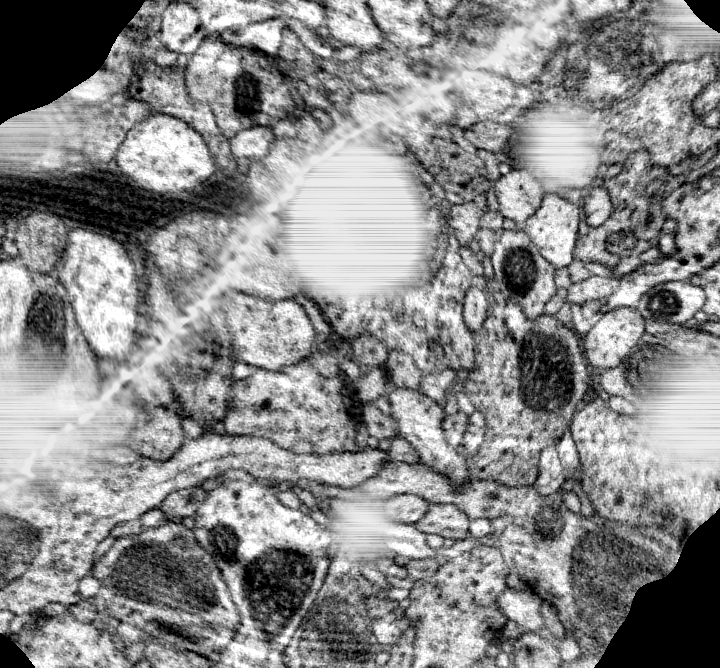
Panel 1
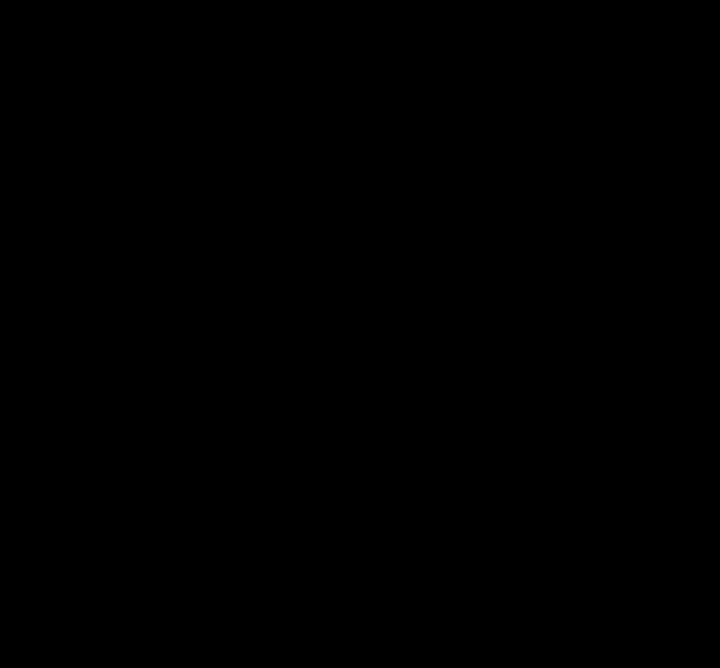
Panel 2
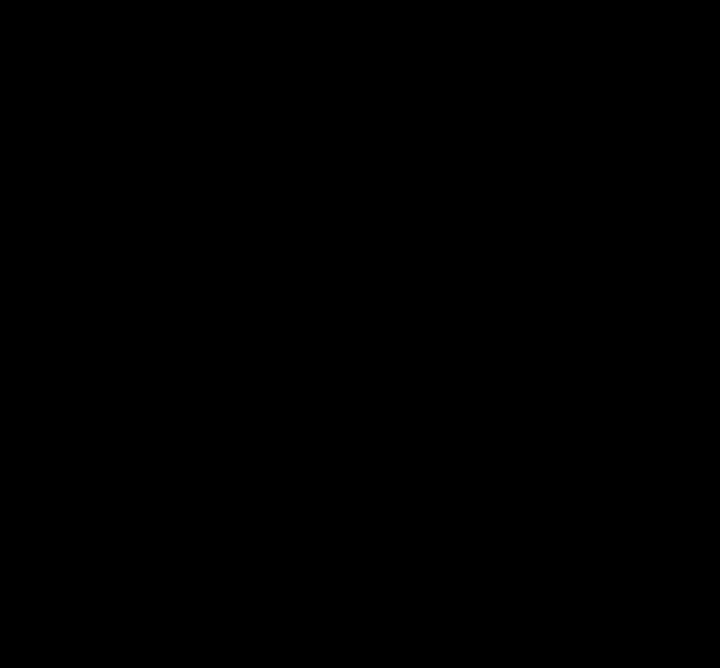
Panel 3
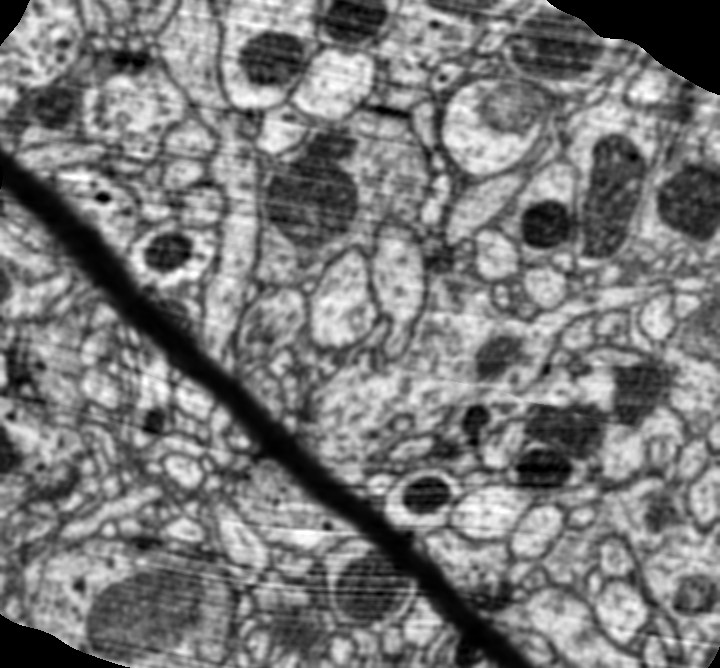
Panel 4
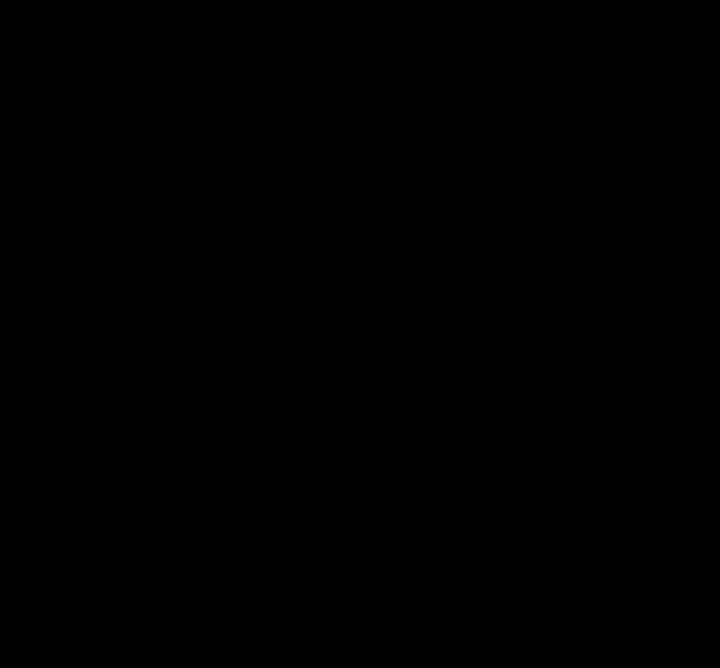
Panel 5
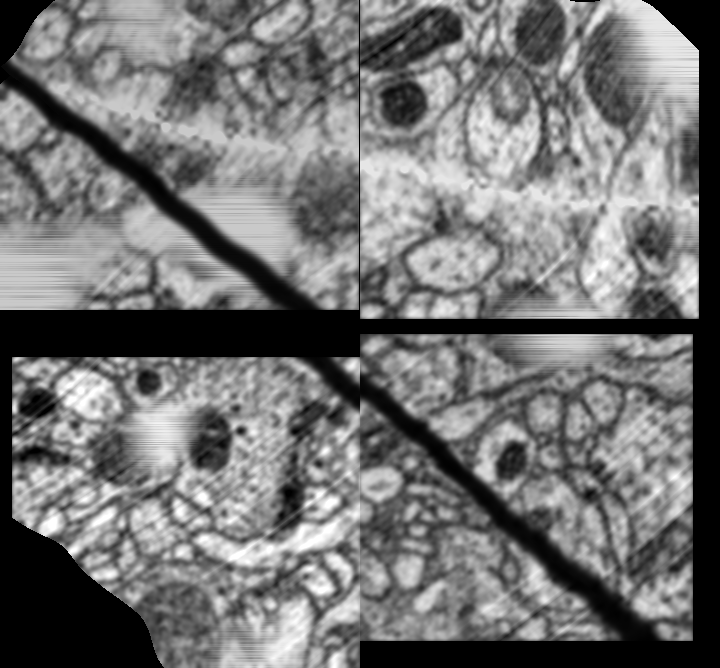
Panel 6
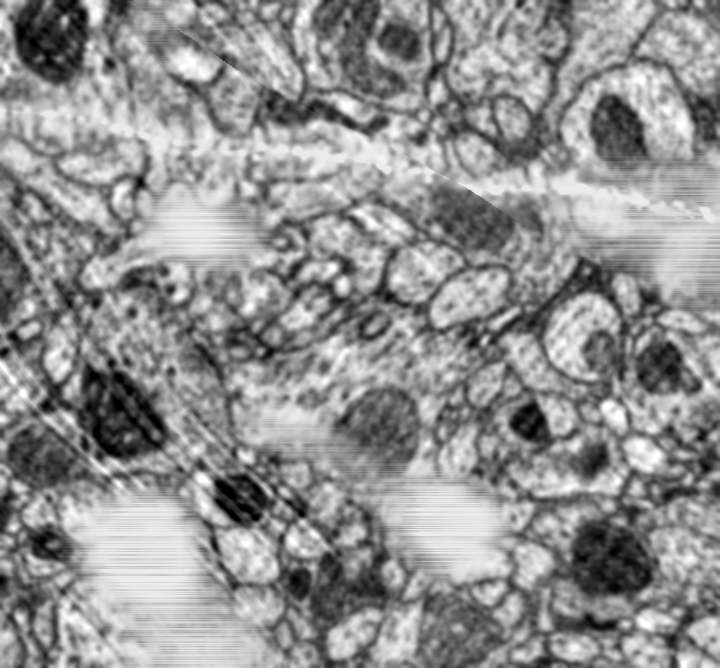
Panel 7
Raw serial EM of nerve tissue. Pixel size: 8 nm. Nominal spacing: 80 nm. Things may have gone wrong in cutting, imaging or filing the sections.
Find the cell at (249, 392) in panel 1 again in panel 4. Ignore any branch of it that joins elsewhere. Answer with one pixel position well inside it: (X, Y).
(271, 324)

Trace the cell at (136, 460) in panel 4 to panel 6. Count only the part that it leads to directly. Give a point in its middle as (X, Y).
(339, 566)

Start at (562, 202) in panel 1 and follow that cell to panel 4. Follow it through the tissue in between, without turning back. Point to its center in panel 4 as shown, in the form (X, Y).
(487, 514)

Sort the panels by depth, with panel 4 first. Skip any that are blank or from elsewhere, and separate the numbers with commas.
4, 6, 7, 1

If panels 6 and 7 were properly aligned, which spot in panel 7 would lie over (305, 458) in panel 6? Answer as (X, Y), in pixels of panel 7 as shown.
(190, 324)

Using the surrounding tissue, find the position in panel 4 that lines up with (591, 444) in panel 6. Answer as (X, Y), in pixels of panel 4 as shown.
(161, 166)

